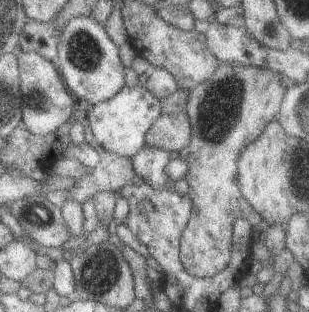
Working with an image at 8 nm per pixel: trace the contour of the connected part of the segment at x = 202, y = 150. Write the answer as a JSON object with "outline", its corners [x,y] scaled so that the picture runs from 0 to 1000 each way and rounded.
{"outline":[[[709,196],[709,208],[696,218],[696,228],[670,250],[663,260],[628,272],[615,288],[608,288],[608,308],[599,327],[595,356],[602,359],[602,372],[608,375],[615,413],[615,449],[612,458],[576,484],[579,506],[599,513],[608,529],[608,545],[599,548],[595,574],[599,587],[608,587],[608,638],[615,654],[615,673],[608,686],[608,705],[592,731],[592,740],[583,747],[579,779],[576,779],[576,811],[586,849],[592,862],[608,875],[612,885],[625,885],[628,891],[667,891],[696,881],[702,872],[712,872],[718,862],[728,862],[735,840],[741,837],[748,817],[748,763],[751,763],[751,721],[754,712],[767,699],[796,702],[816,728],[828,728],[838,718],[845,696],[828,679],[819,676],[819,667],[786,638],[786,628],[777,622],[767,593],[767,506],[773,487],[816,452],[832,446],[832,436],[848,426],[858,401],[864,401],[877,385],[887,381],[893,362],[900,359],[916,301],[922,298],[922,282],[909,276],[903,263],[906,244],[900,234],[880,231],[864,218],[841,218],[832,212],[780,212],[761,208],[761,202],[715,199]]]}

